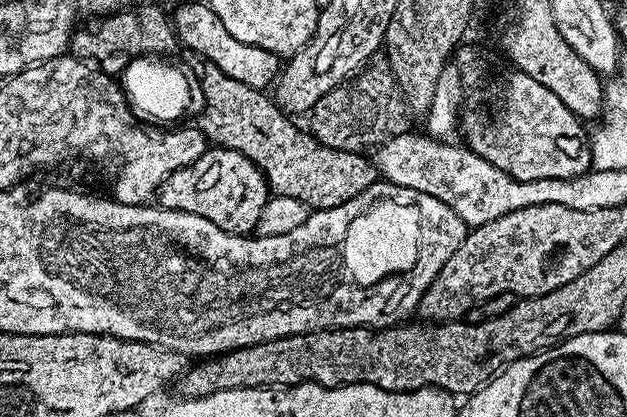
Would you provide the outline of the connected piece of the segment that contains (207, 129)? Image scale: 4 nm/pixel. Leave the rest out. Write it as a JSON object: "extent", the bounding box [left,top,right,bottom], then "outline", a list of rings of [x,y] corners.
{"extent":[196,62,379,210],"outline":[[[205,62],[202,68],[205,74],[202,85],[200,81],[200,93],[206,105],[196,121],[197,128],[213,146],[240,151],[256,163],[274,193],[298,197],[311,210],[331,209],[356,199],[360,191],[379,180],[373,160],[365,161],[361,152],[321,145],[309,130],[296,127],[267,92],[224,75],[210,62]]]}

